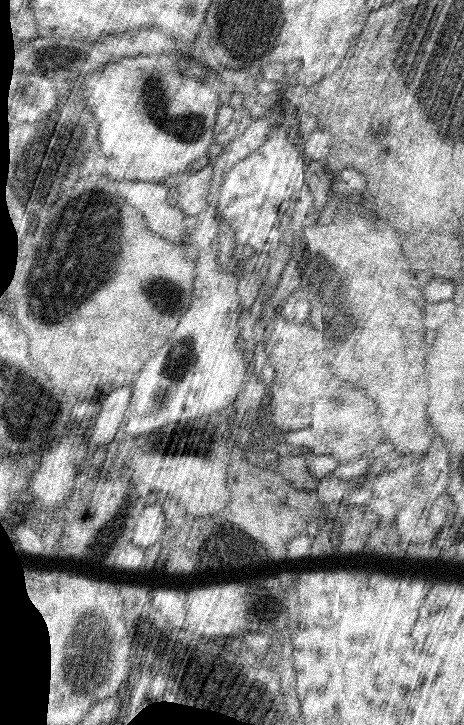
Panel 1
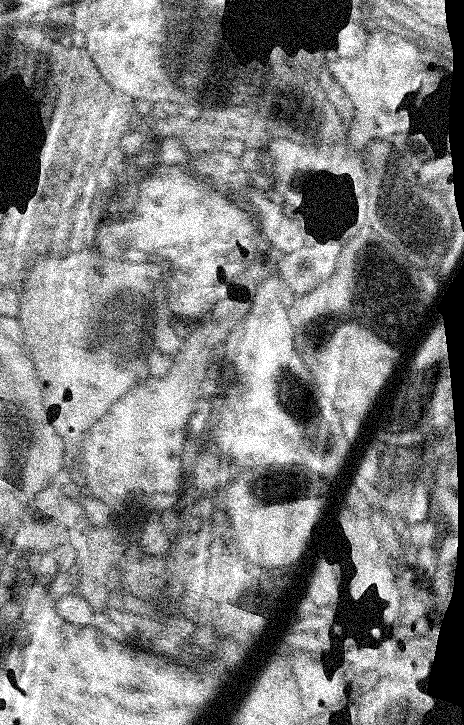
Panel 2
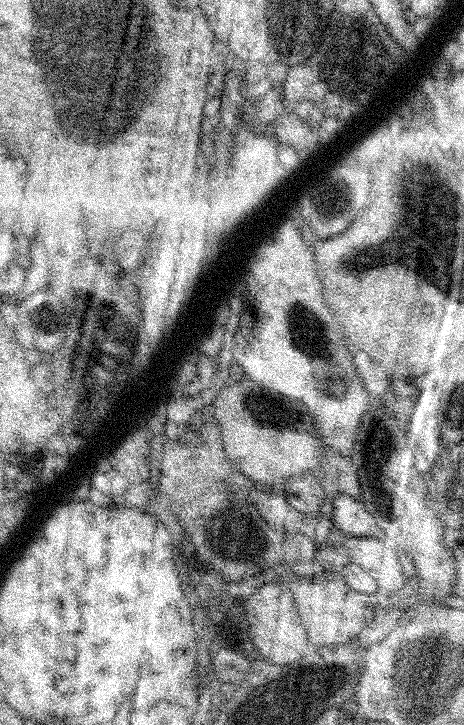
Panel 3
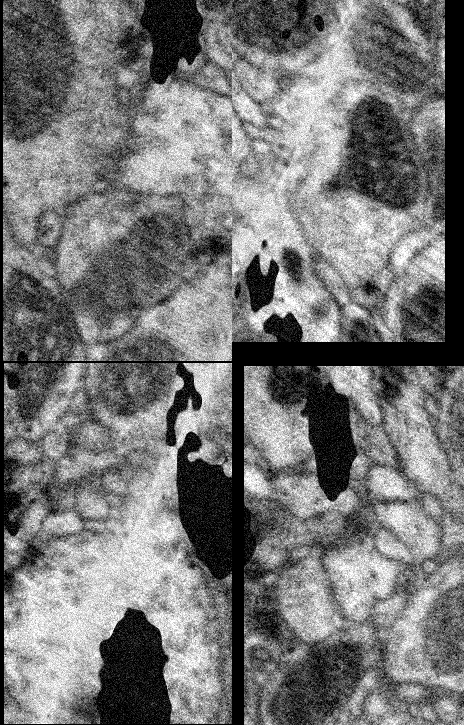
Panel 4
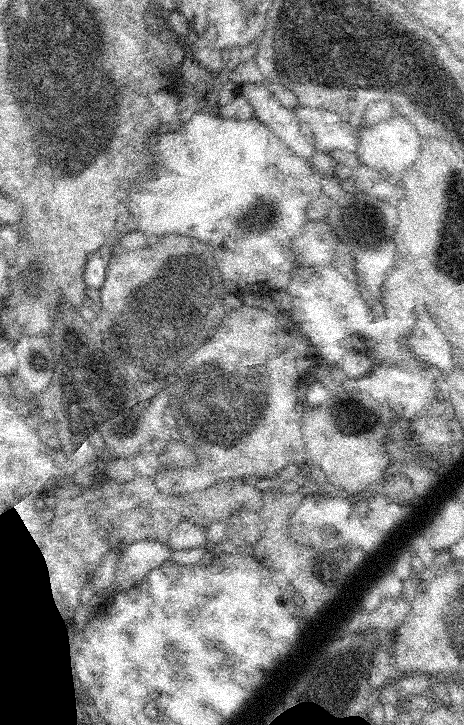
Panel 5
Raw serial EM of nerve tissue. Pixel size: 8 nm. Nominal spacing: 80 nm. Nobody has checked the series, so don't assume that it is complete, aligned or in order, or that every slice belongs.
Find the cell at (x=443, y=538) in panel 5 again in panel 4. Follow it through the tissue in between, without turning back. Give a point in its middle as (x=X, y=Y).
(x=424, y=534)

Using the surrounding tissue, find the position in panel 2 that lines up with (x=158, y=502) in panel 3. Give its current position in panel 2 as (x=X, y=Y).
(x=197, y=648)

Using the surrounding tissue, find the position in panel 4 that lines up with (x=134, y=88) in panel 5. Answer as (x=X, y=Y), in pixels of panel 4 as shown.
(x=82, y=53)

